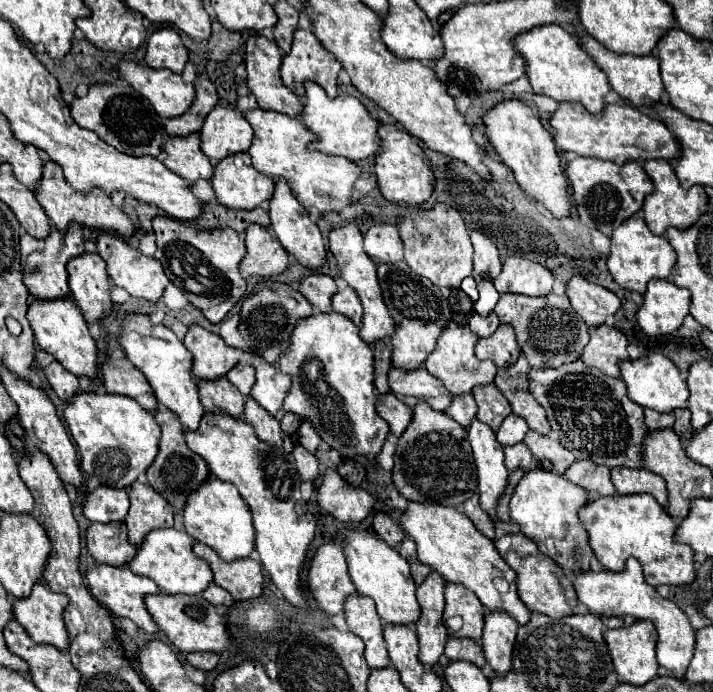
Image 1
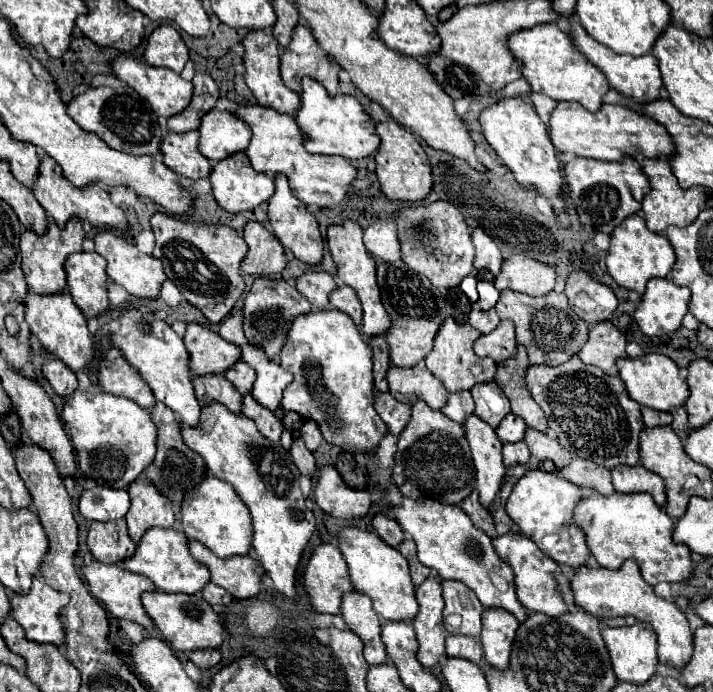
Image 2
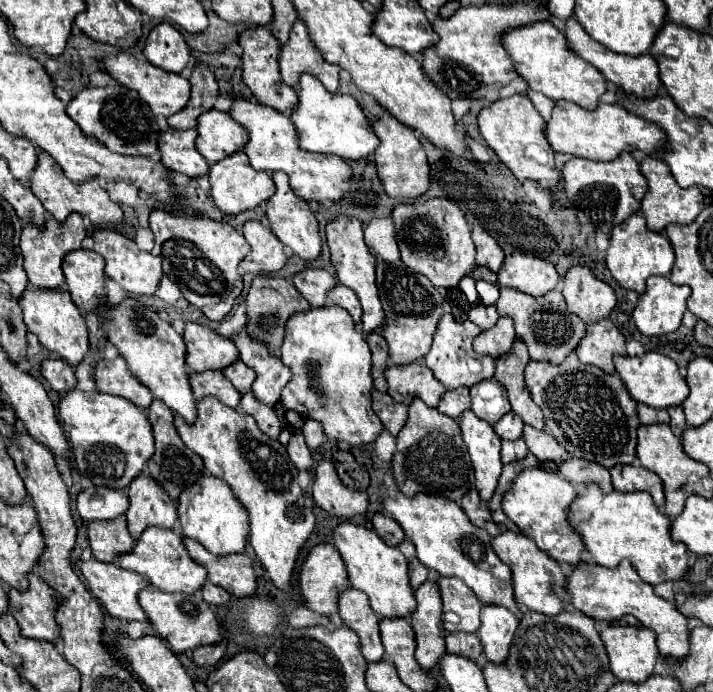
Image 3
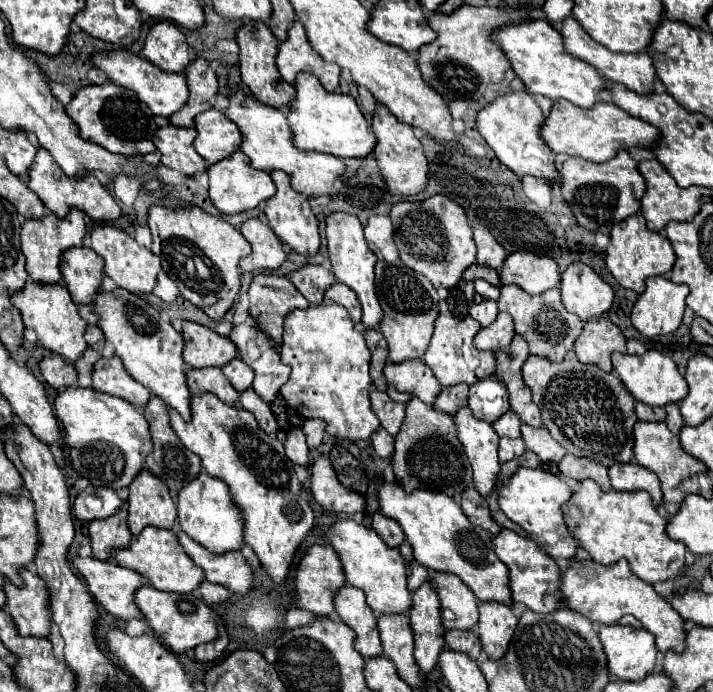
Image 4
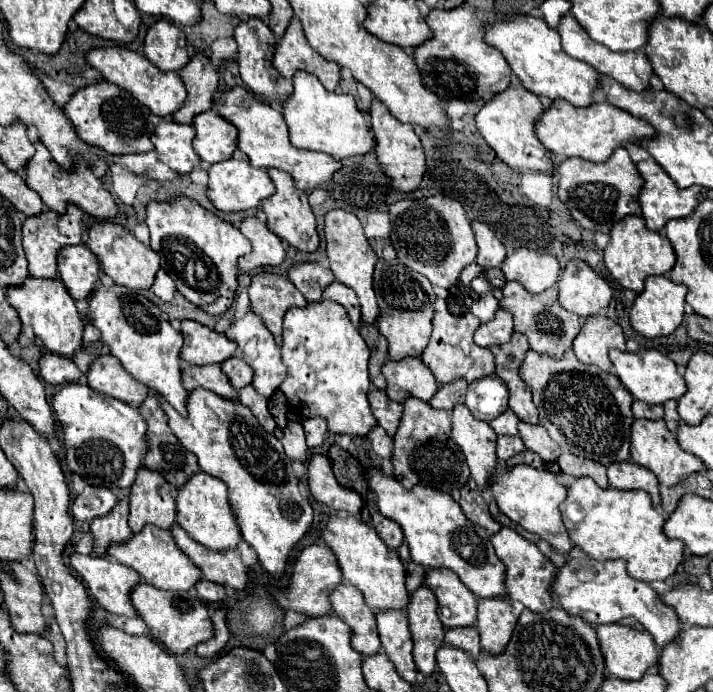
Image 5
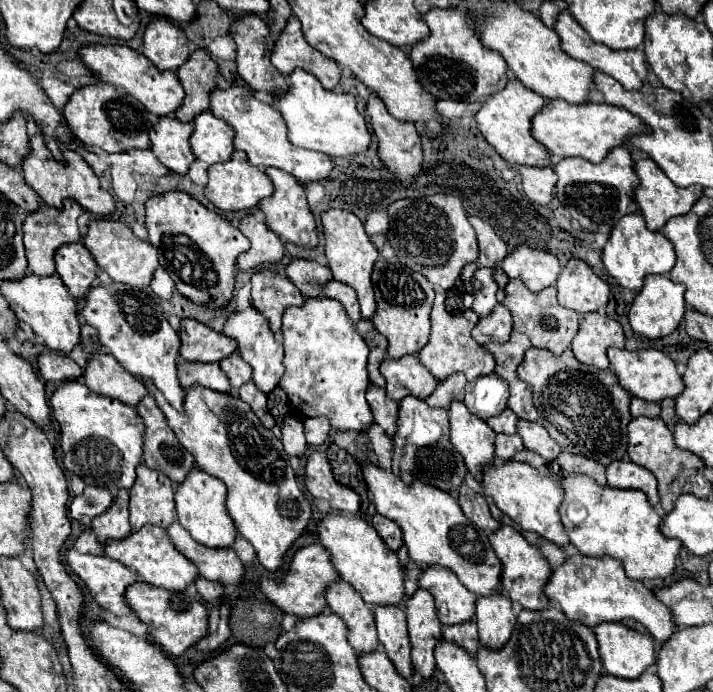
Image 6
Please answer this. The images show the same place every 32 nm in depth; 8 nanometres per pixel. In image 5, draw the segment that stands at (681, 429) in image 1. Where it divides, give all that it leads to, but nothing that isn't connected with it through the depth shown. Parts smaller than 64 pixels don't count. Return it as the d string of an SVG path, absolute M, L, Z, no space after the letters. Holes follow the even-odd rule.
M676 400L664 402L664 422L666 422L666 426L668 426L672 432L676 432L678 424L680 424L680 416L678 416L678 412L676 412Z

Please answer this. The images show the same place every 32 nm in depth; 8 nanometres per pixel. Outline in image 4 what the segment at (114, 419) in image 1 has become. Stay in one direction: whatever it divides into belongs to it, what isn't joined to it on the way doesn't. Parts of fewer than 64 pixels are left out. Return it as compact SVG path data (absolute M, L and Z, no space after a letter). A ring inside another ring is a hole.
M68 386L58 392L54 410L64 430L70 466L88 478L92 486L108 486L112 490L128 488L144 468L144 458L152 450L148 422L142 412L130 402L78 386Z

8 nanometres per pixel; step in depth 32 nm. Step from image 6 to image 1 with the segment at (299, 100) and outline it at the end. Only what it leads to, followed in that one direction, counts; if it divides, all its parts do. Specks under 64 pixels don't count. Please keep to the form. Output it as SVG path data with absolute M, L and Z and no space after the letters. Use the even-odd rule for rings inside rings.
M308 80L304 94L304 108L298 118L304 124L304 128L308 128L316 136L316 144L312 144L312 150L318 150L322 154L344 156L348 160L362 160L374 156L380 150L378 122L354 96L340 94L330 100L320 84Z

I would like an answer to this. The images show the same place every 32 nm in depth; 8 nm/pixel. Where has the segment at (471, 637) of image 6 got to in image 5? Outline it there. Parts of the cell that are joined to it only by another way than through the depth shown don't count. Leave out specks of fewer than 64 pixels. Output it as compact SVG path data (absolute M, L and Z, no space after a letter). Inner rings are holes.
M448 628L444 634L444 642L452 644L456 648L462 648L464 652L468 652L472 658L478 658L480 654L480 638L478 638L478 630L472 628Z

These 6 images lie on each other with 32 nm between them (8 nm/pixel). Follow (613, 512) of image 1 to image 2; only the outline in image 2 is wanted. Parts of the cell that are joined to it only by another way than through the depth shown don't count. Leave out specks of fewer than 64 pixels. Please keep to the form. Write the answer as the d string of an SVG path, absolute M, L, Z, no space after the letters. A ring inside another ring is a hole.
M586 490L580 504L574 508L574 522L584 532L592 556L604 568L616 570L626 558L632 558L650 586L660 582L684 582L692 574L690 550L686 544L676 544L672 540L672 518L662 512L646 492L628 496L612 492L610 496L604 496L596 490Z

